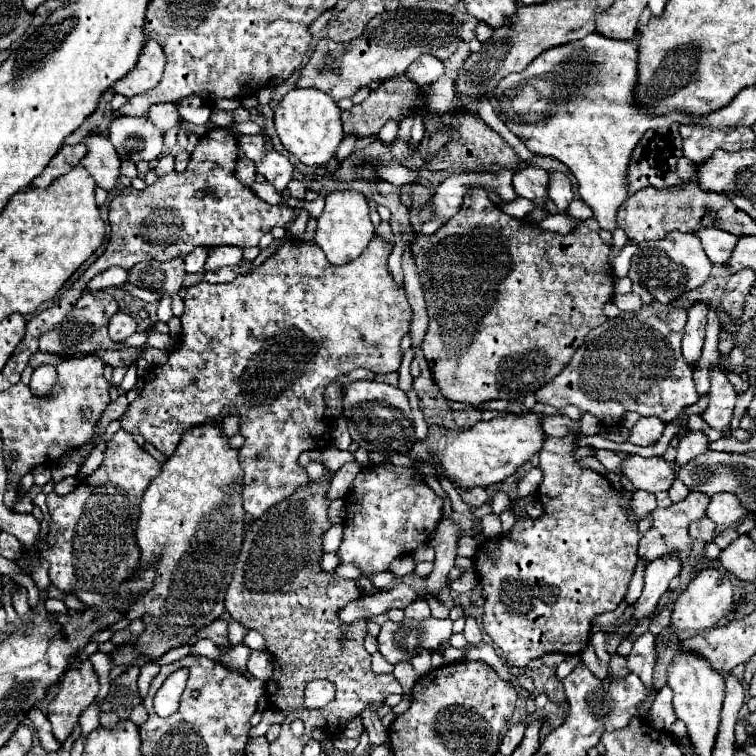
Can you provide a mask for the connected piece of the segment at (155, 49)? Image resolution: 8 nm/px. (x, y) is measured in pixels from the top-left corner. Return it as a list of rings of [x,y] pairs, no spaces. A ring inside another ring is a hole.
[[[148,39],[134,71],[124,79],[116,81],[114,91],[124,97],[134,97],[144,91],[150,91],[156,87],[156,83],[160,83],[164,67],[166,67],[164,49],[156,41]]]

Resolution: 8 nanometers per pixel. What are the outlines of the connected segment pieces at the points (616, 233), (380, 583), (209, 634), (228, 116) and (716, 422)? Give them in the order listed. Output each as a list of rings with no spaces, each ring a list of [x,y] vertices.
[[[616,227],[616,229],[612,231],[612,243],[614,243],[614,249],[610,251],[610,259],[614,259],[616,253],[622,249],[622,245],[628,243],[628,237],[624,235],[624,231],[622,231],[620,227]]]
[[[380,573],[380,575],[370,575],[372,583],[376,583],[376,587],[382,591],[382,589],[390,589],[394,587],[396,583],[402,583],[400,579],[396,579],[392,573]]]
[[[224,619],[212,621],[208,627],[200,629],[186,645],[194,645],[198,639],[212,639],[216,645],[228,645],[228,623]]]
[[[214,111],[210,115],[210,121],[216,125],[216,127],[230,127],[232,125],[232,111]]]
[[[718,365],[710,369],[710,393],[708,393],[708,397],[710,397],[710,401],[708,401],[706,411],[702,413],[702,419],[712,429],[724,431],[732,421],[732,407],[734,407],[738,395],[734,393],[734,387],[724,377],[724,373]]]

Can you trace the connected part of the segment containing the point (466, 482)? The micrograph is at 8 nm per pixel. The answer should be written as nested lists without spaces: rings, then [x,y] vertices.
[[[528,411],[524,415],[502,415],[490,421],[480,421],[468,431],[450,431],[444,427],[432,427],[428,441],[416,443],[408,453],[412,459],[426,459],[430,465],[440,463],[450,481],[462,489],[488,487],[514,475],[516,469],[532,459],[544,445],[546,433],[542,429],[544,413]]]

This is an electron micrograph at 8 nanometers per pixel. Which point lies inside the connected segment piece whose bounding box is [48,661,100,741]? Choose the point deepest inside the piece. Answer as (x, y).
(78, 689)

